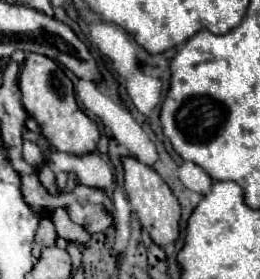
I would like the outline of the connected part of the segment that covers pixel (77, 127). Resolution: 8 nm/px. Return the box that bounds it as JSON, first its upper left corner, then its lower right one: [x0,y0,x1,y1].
[19,53,99,155]

